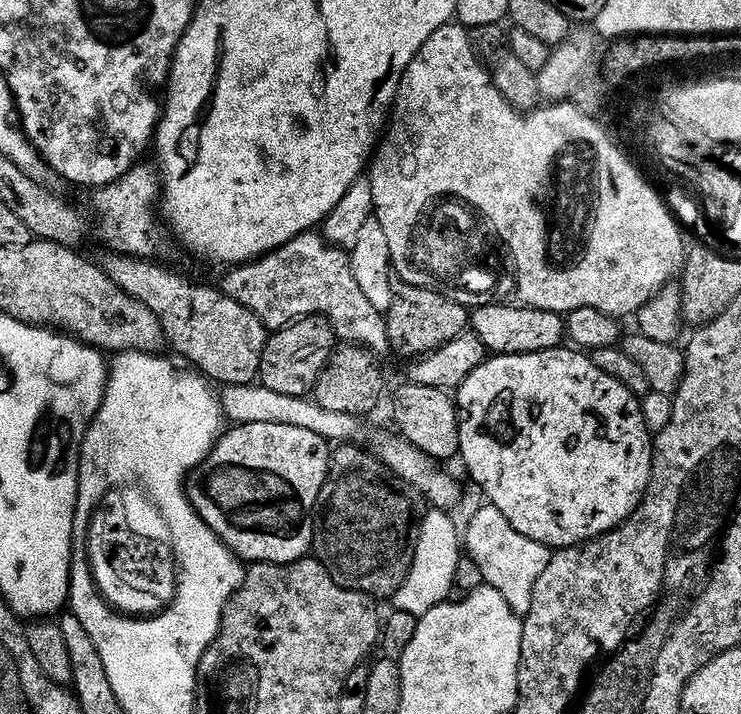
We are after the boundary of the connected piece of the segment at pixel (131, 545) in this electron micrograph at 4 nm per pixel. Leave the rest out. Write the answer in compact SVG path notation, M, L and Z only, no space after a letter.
M86 516L83 529L83 542L85 567L91 576L93 591L96 592L97 600L100 600L100 603L104 604L108 612L118 614L119 617L131 621L132 624L142 624L145 622L146 617L156 616L160 612L160 609L170 602L174 602L172 592L168 592L168 588L172 588L172 584L164 584L164 580L182 580L182 570L179 562L176 560L176 555L172 553L172 539L170 536L164 540L156 540L156 538L150 538L150 536L144 536L144 534L136 532L134 528L130 530L130 524L128 524L126 516Z

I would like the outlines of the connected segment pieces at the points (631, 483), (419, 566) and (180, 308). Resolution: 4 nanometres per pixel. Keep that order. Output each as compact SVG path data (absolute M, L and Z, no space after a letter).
M557 346L537 352L502 352L489 355L481 364L474 366L454 390L460 443L458 456L459 459L464 459L473 482L484 491L483 499L498 510L502 510L502 518L506 518L506 522L510 522L510 526L514 526L518 534L526 534L526 538L534 538L547 544L552 550L568 548L571 544L582 543L583 540L593 540L596 536L616 528L636 510L638 502L644 496L652 465L650 431L645 424L637 393L632 392L622 382L618 382L618 378L606 374L606 370L598 370L591 355L572 346L564 347Z
M429 509L421 515L413 543L411 566L403 582L393 592L395 609L404 609L419 616L451 595L454 569L461 557L460 534L451 516L445 509Z
M109 250L104 257L99 257L98 263L120 289L135 300L141 300L155 314L165 341L169 345L172 343L177 352L175 355L185 356L189 360L185 361L195 371L220 386L251 384L257 379L266 329L249 308L242 306L242 302L230 298L219 287L195 284L163 268L155 259L140 259Z

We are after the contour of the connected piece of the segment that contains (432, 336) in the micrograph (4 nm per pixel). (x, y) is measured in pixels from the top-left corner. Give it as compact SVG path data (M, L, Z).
M397 279L392 285L390 306L383 317L391 351L401 352L407 358L419 358L465 331L470 312L461 301L452 299L443 291L414 286Z

